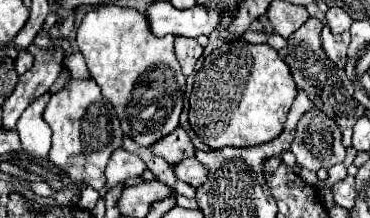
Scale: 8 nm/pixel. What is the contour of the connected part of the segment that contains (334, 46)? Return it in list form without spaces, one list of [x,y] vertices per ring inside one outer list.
[[[323,28],[321,34],[321,42],[323,42],[323,50],[329,54],[329,58],[337,64],[337,68],[345,68],[347,64],[347,46],[349,46],[349,32],[341,32],[341,34],[331,34],[329,28]]]

